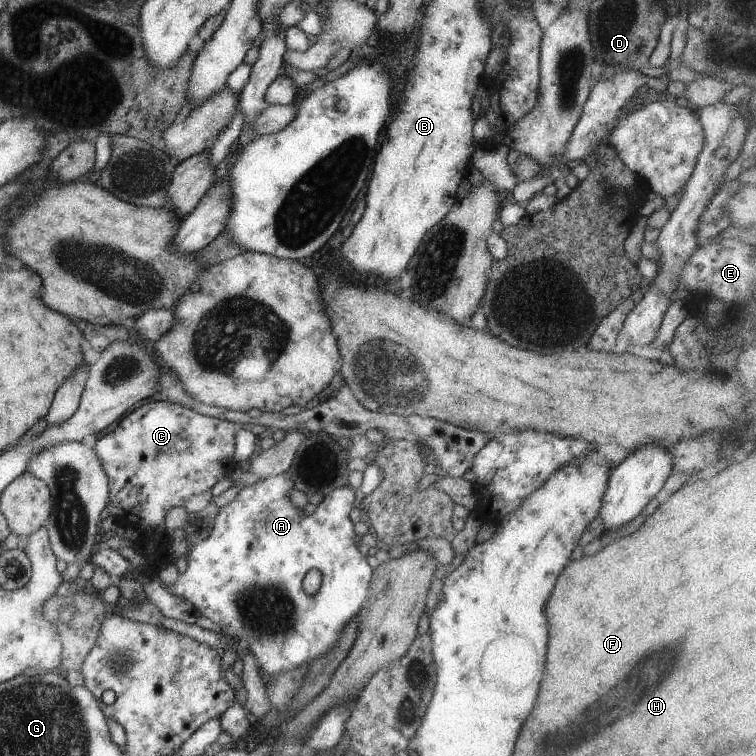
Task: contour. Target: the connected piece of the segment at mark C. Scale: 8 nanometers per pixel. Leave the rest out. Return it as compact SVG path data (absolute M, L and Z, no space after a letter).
M153 401L127 413L114 430L110 430L97 441L91 441L110 480L108 512L115 516L119 525L134 526L137 529L140 536L132 544L136 552L148 555L143 543L144 532L150 534L150 530L164 525L164 518L172 508L185 506L191 496L211 490L218 484L218 480L233 474L237 469L234 462L235 436L241 428L240 423L204 416L180 404Z

